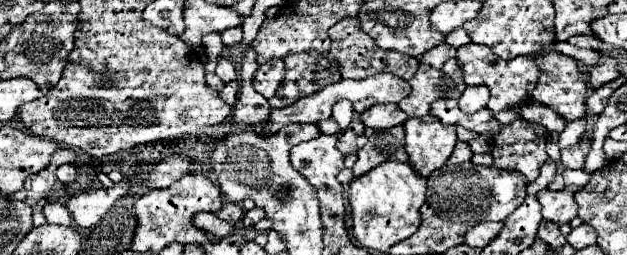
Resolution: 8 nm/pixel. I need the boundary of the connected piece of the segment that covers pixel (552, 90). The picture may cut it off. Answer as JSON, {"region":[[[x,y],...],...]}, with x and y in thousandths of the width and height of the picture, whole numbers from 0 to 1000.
{"region":[[[877,192],[871,208],[855,216],[855,247],[861,255],[864,294],[861,294],[861,318],[858,318],[855,349],[848,357],[848,388],[864,404],[864,412],[871,396],[871,412],[880,420],[884,435],[890,435],[903,467],[903,482],[931,467],[935,459],[935,404],[931,396],[935,396],[938,333],[935,333],[935,294],[925,278],[919,239],[912,224],[893,216],[884,192]]]}

